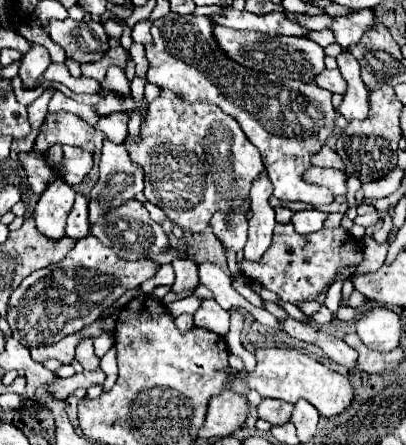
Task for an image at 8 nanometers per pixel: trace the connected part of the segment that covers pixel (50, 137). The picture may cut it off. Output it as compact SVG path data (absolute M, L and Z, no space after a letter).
M53 112L47 116L47 128L41 130L35 140L35 150L47 150L55 144L69 144L91 154L99 154L103 140L105 134L79 116L69 112Z

